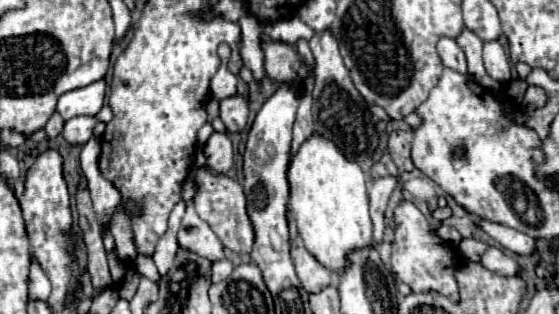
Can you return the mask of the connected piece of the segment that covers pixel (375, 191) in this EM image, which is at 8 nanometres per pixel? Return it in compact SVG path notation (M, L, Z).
M383 176L377 178L371 188L369 188L369 210L371 210L371 220L373 220L373 238L381 240L385 224L383 224L383 212L387 208L389 196L393 192L393 188L399 184L397 176Z

